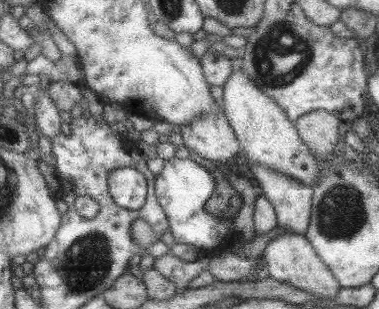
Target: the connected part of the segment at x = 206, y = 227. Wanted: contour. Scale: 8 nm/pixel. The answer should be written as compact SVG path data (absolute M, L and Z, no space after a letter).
M170 158L164 162L162 170L155 176L154 190L158 204L163 209L169 223L174 242L194 246L199 252L227 252L232 240L238 238L234 231L233 218L218 218L206 213L205 203L216 188L216 182L206 168L202 168L190 158Z

